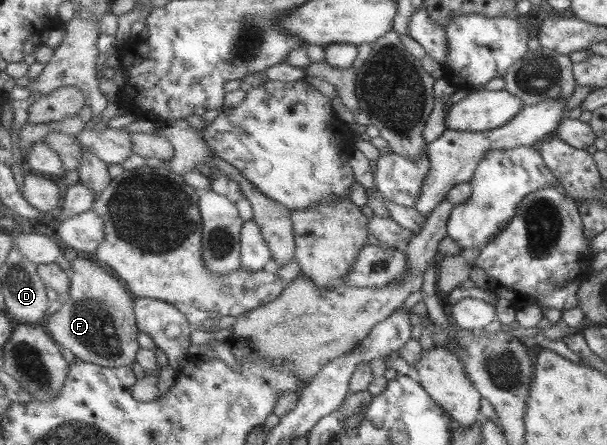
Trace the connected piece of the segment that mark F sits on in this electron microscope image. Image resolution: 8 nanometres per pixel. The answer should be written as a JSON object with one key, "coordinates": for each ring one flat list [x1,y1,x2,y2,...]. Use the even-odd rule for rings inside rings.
{"coordinates":[[77,258,71,270,71,299,63,299,62,308,43,320,49,334,65,349,70,349,75,357,104,367,133,366,142,351,136,315,136,298,125,290,125,286,101,270,96,260]]}

